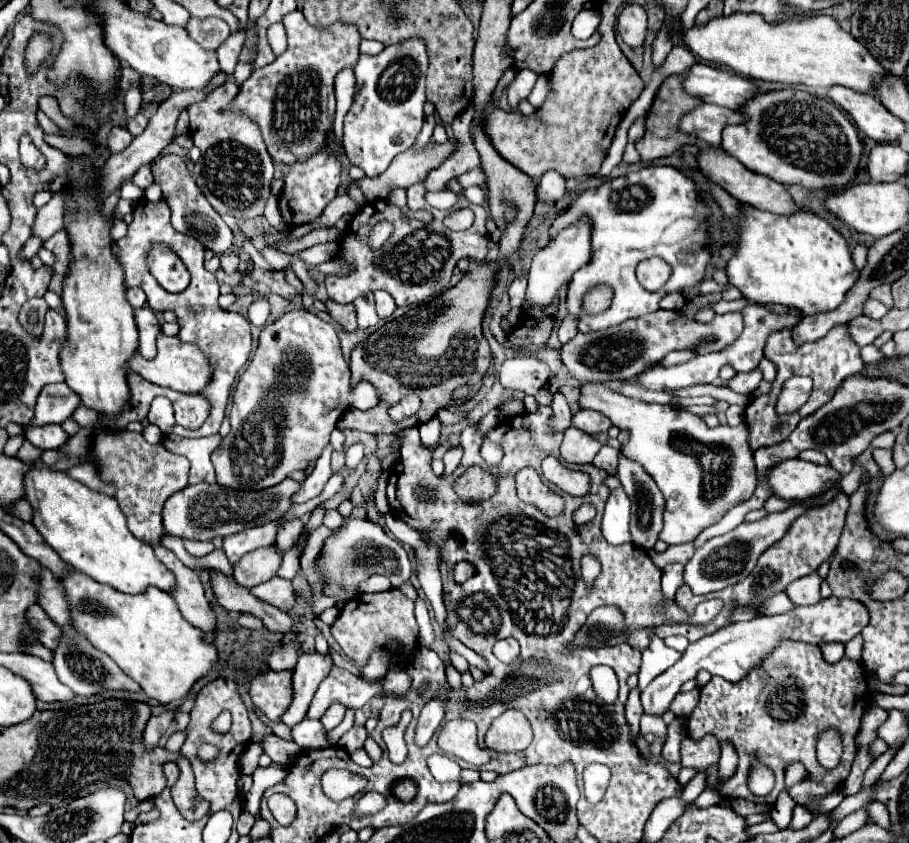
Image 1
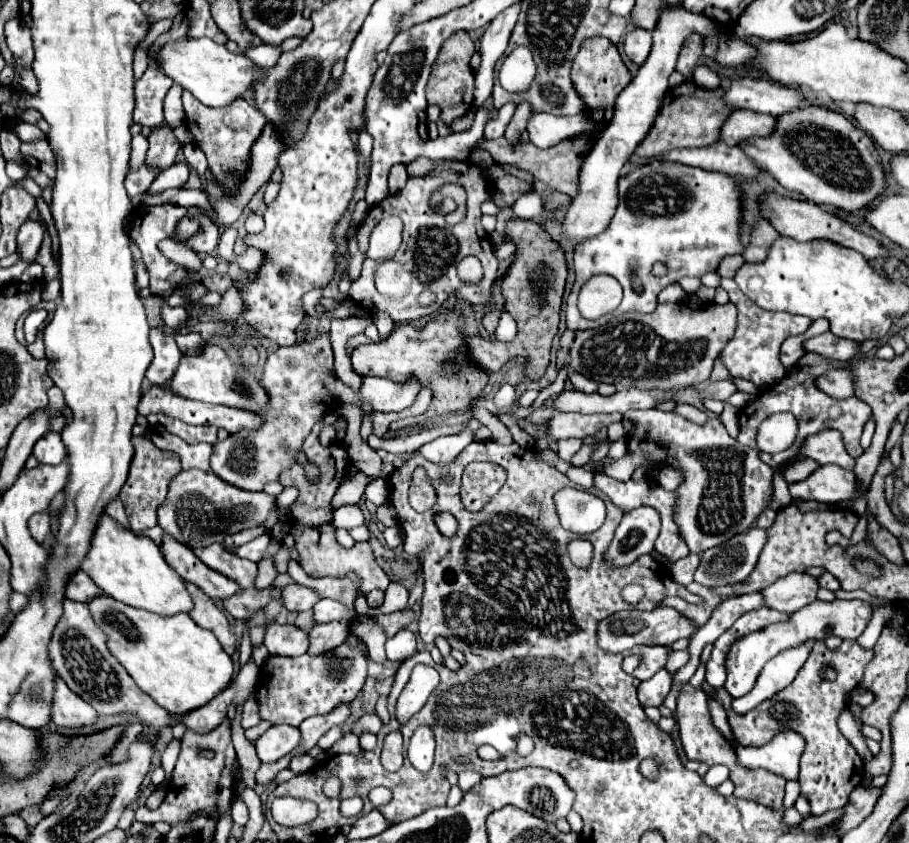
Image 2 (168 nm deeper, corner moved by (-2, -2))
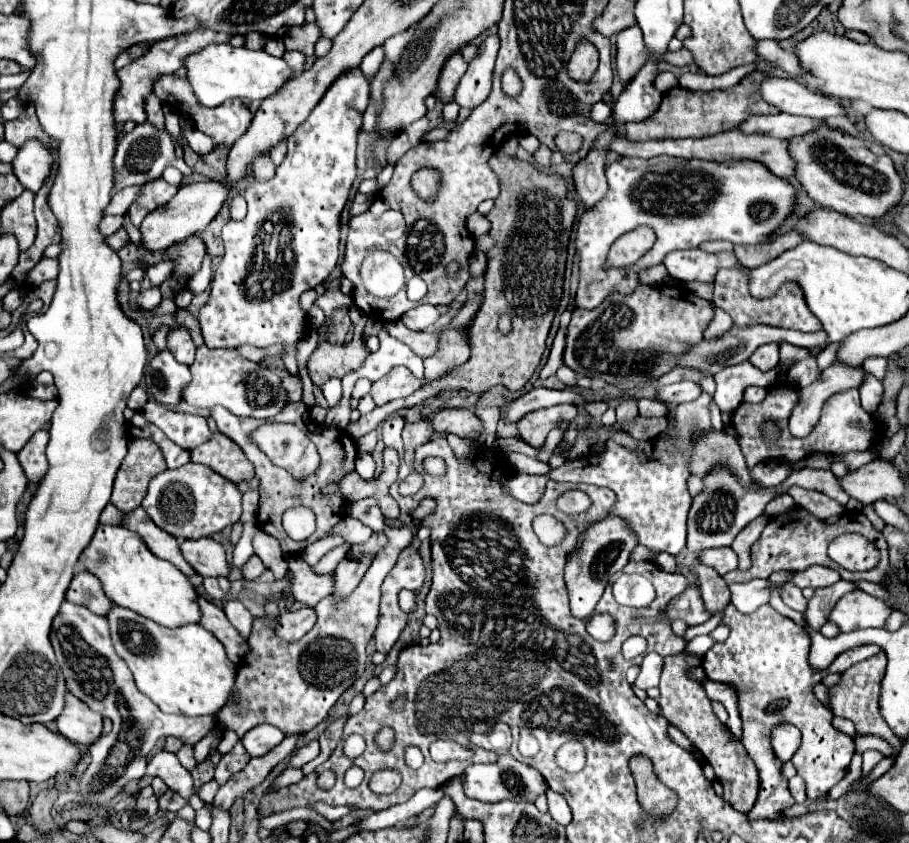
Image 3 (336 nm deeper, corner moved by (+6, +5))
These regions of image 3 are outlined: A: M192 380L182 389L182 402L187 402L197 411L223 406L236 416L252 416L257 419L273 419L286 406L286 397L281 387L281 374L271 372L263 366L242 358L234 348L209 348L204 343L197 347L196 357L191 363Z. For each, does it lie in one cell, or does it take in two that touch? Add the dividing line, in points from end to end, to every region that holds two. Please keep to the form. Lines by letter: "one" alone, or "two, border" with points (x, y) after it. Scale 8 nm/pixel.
A: one

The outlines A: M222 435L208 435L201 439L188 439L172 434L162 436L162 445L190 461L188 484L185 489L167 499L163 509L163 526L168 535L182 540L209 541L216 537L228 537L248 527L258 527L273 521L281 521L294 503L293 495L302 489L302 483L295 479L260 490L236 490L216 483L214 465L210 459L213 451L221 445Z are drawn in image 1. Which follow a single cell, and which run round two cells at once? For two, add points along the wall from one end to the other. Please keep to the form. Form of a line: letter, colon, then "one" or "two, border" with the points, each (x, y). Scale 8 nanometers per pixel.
A: two, border (215, 483), (203, 481), (188, 484)

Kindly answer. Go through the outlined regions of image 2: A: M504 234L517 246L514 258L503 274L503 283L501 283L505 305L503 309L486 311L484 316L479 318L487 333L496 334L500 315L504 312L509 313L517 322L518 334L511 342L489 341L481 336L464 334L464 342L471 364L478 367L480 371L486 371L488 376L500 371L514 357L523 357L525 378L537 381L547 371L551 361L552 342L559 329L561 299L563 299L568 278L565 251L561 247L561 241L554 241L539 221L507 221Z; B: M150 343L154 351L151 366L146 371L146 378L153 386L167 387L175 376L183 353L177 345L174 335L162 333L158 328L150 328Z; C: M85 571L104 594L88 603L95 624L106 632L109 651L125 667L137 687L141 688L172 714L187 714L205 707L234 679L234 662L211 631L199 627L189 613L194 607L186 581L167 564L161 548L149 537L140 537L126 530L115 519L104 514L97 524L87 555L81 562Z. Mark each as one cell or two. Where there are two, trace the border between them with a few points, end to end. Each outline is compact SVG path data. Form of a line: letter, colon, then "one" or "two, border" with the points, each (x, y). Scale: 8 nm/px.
A: one
B: one
C: two, border (104, 594), (129, 606), (163, 616), (178, 612), (187, 614)

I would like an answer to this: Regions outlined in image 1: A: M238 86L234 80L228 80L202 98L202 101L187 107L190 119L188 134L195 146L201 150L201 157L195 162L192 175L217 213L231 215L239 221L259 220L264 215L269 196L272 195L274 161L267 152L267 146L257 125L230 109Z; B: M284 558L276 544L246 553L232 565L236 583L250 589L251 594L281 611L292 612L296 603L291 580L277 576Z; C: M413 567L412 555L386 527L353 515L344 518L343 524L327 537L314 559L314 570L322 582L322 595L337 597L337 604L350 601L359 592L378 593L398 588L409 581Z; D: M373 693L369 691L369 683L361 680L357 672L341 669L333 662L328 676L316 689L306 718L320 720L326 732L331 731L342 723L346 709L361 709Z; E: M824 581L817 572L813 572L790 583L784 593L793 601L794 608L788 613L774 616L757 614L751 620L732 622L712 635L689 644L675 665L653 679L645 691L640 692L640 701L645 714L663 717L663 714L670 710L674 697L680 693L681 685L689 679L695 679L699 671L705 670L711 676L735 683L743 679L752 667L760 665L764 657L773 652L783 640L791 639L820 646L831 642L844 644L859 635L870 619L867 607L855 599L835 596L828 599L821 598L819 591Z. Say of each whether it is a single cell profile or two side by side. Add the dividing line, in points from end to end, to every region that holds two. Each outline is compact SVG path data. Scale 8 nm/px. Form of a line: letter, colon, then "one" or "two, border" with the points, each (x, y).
A: one
B: two, border (276, 576), (272, 576), (249, 588)
C: two, border (392, 587), (383, 574), (372, 574), (357, 586), (358, 592)
D: two, border (346, 708), (341, 703), (332, 703), (324, 711), (320, 720)
E: two, border (822, 598), (813, 604), (794, 606)

